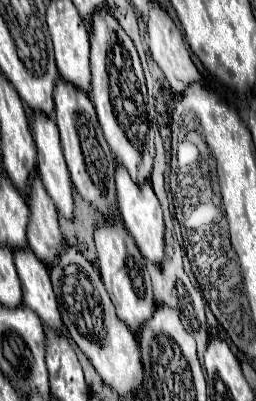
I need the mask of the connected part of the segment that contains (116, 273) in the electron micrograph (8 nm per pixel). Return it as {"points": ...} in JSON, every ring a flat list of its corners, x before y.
{"points":[[97,227,95,229,95,245,97,245,97,267,101,271,101,279,107,287,107,293,117,309,117,315,123,323,127,323,127,327,131,331,137,331,147,319,151,319,157,303,153,299,153,295,143,295,139,297,131,285,131,279,127,275,127,265,125,265,125,259,127,259,127,247,125,247,125,239,121,235,121,231,117,227]]}

